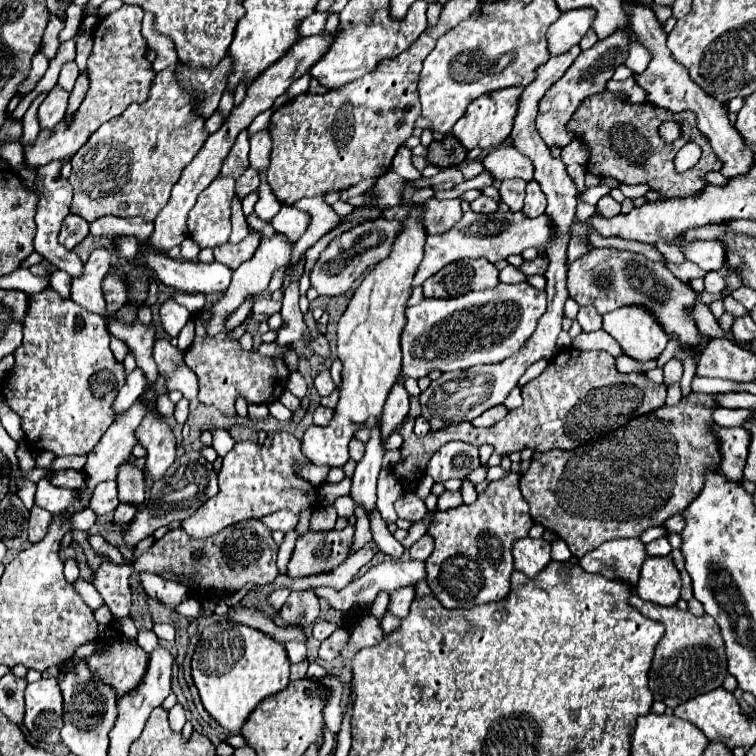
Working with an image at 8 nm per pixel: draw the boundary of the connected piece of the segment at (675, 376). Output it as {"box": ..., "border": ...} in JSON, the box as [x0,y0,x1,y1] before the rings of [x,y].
{"box":[663,358,683,386],"border":[[[671,358],[665,366],[663,366],[663,386],[671,386],[675,384],[683,374],[683,366],[677,358]]]}

